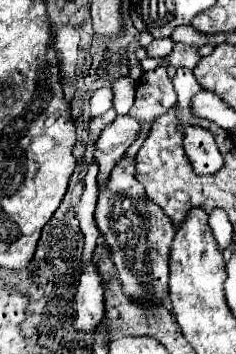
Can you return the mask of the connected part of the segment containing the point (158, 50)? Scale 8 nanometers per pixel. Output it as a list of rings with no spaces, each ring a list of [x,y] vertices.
[[[154,39],[154,41],[146,47],[146,51],[148,51],[148,55],[166,57],[166,55],[172,51],[172,47],[174,47],[174,41],[172,41],[172,39]]]

